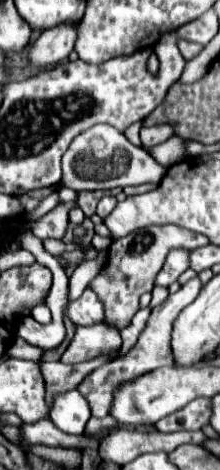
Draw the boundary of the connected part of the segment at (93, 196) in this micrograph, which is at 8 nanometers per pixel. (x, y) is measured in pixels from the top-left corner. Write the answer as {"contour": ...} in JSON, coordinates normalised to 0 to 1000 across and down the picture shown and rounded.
{"contour":[[[514,400],[514,404],[377,404],[377,409],[350,409],[359,413],[350,417],[350,438],[368,438],[386,460],[423,460],[432,438],[441,438],[459,417],[523,417],[541,409],[550,409],[541,400]]]}

